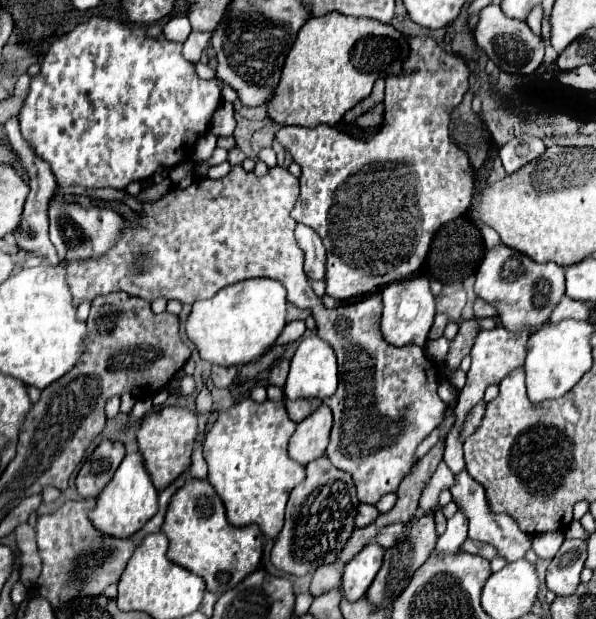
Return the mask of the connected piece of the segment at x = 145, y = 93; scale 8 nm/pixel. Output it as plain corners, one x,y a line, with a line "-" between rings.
92,16
92,18
84,20
82,24
78,24
72,32
60,36
50,46
50,50
46,52
46,56
40,64
40,72
36,76
32,76
32,80
30,80
28,94
26,94
26,98
22,102
22,108
20,108
20,114
18,114
20,132
26,138
26,142
30,142
34,154
38,154
42,160
46,160
52,166
52,174
54,174
60,188
80,186
80,188
86,188
86,190
100,190
100,188
124,190
132,182
148,180
158,170
172,170
174,166
178,166
178,164
182,164
190,158
190,152
192,152
194,144
198,142
198,138
202,138
210,130
212,116
220,106
222,86
224,86
224,82
220,78
202,80
196,74
194,64
188,62
182,56
182,44
180,42
170,42
166,38
160,38
160,40
150,38
150,36
146,36
146,30
142,26
134,26
130,22
122,22
122,20
116,20
116,18

